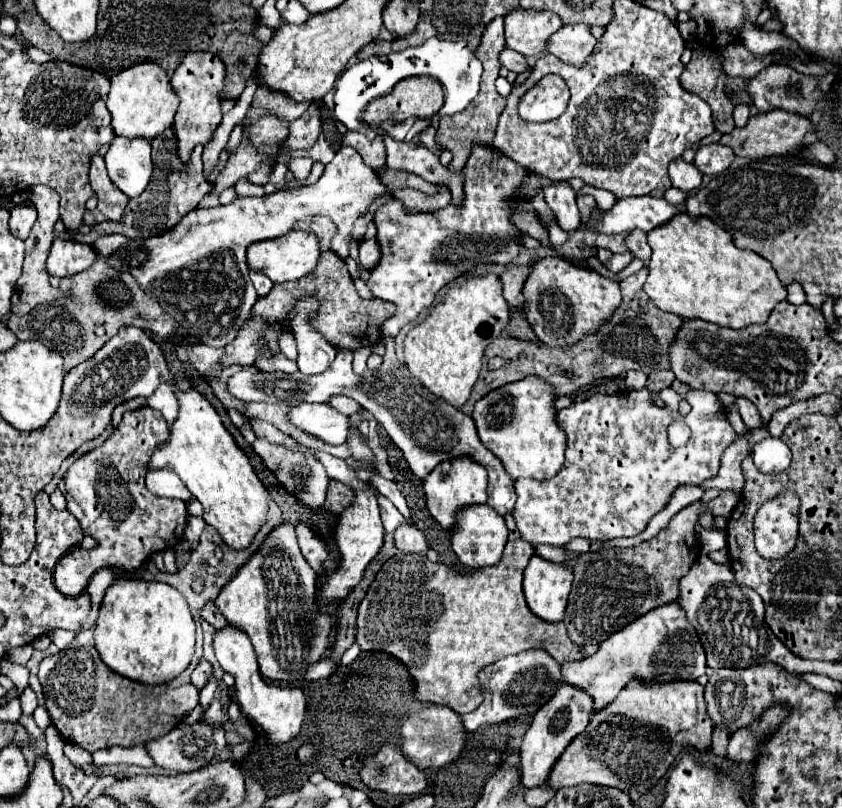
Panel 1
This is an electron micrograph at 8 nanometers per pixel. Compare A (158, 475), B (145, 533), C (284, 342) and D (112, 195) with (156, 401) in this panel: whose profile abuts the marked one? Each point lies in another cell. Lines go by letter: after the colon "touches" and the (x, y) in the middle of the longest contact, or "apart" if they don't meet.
A: apart
B: touches (160, 413)
C: apart
D: apart

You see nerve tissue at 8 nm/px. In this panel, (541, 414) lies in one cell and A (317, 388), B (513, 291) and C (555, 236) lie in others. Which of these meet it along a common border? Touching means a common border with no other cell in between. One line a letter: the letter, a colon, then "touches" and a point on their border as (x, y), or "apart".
A: touches (490, 450)
B: apart
C: apart

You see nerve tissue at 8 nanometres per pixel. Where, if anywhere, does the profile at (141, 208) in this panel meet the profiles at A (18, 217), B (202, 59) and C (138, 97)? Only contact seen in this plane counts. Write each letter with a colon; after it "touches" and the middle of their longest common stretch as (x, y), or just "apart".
A: apart
B: touches (177, 149)
C: touches (162, 134)

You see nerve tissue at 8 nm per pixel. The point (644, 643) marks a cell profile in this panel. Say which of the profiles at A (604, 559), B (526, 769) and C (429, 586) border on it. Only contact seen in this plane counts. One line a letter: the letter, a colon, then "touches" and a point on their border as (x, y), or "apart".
A: touches (637, 618)
B: touches (584, 691)
C: touches (574, 660)

